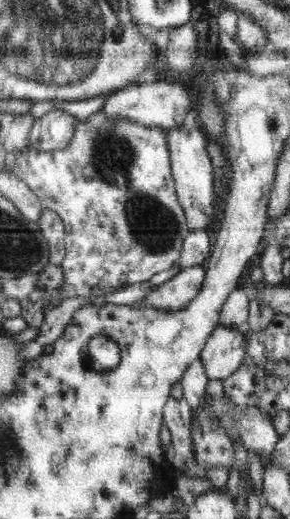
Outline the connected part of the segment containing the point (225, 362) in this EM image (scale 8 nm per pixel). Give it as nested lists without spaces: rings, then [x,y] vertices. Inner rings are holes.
[[[216,325],[200,356],[209,380],[225,381],[239,369],[248,354],[247,339],[241,329]]]

